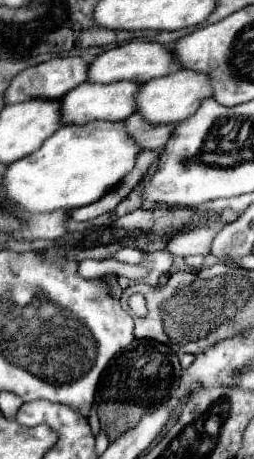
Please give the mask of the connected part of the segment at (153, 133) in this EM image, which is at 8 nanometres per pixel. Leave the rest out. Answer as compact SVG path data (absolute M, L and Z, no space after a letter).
M131 114L125 120L125 128L129 132L129 136L137 142L139 148L143 150L157 150L165 146L165 140L169 138L169 132L173 130L173 126L153 126L153 124L145 124L141 120L141 116Z

